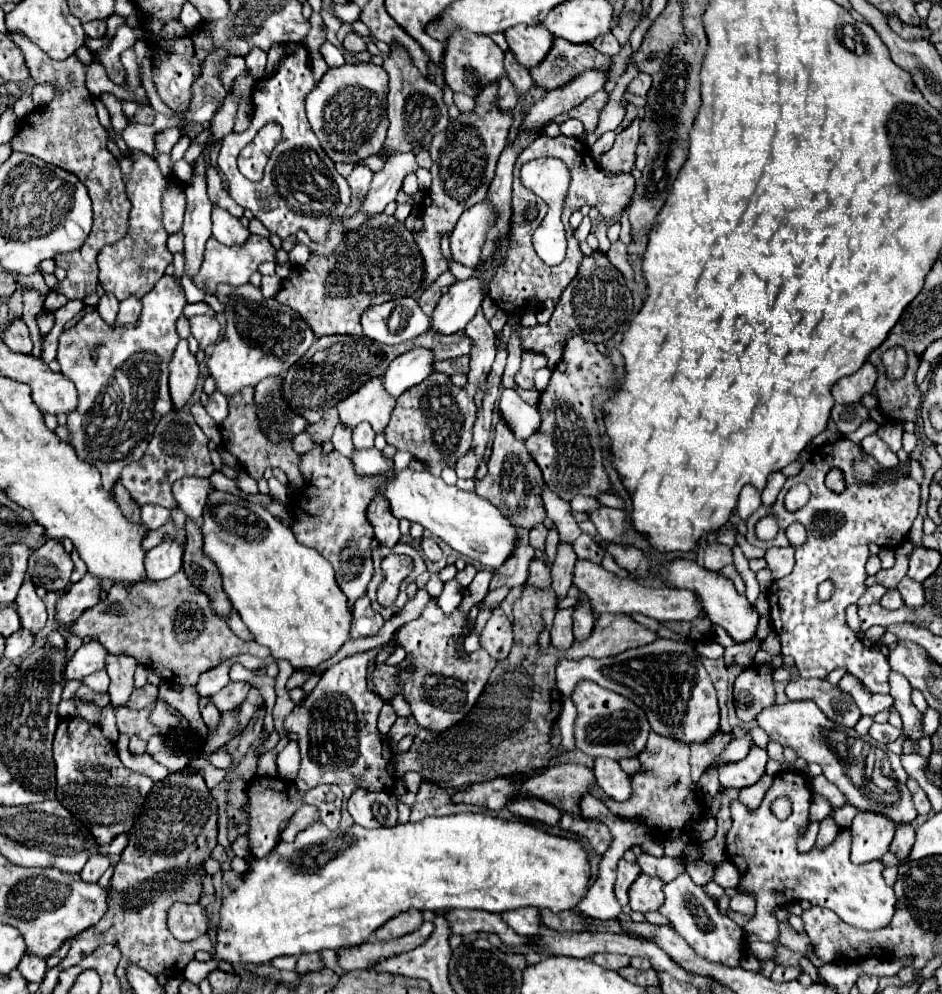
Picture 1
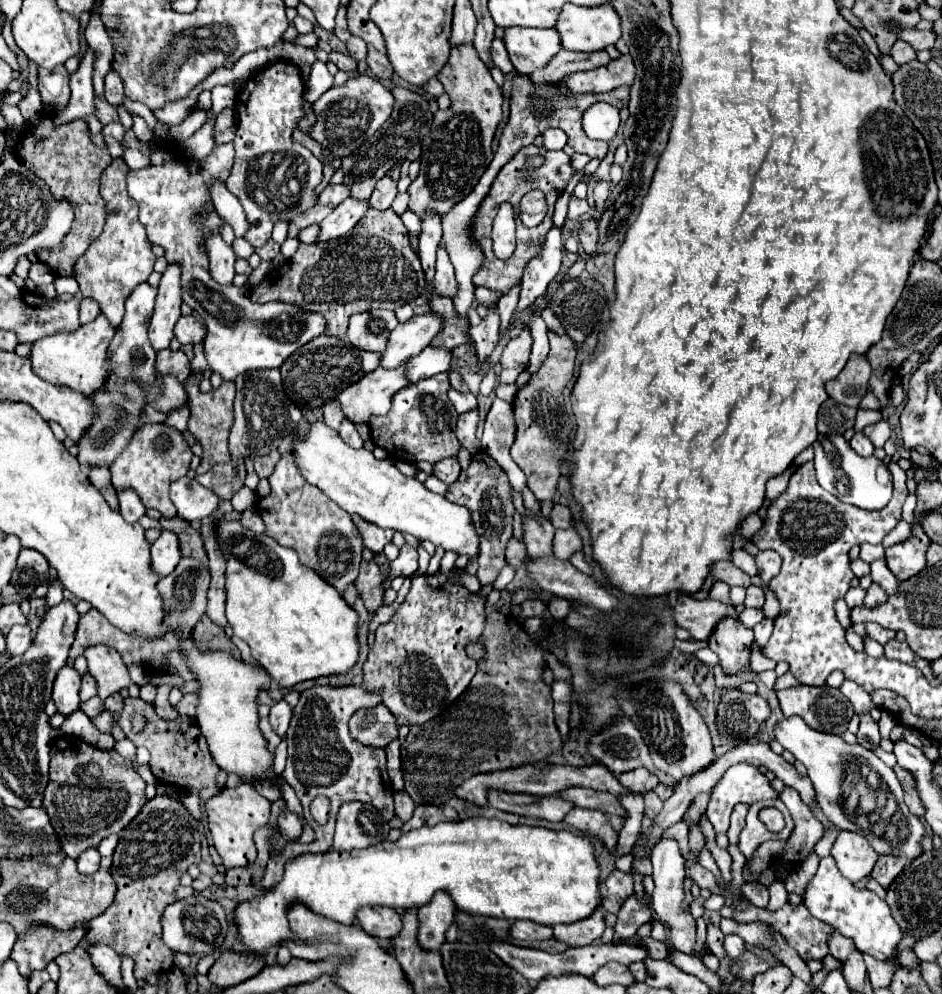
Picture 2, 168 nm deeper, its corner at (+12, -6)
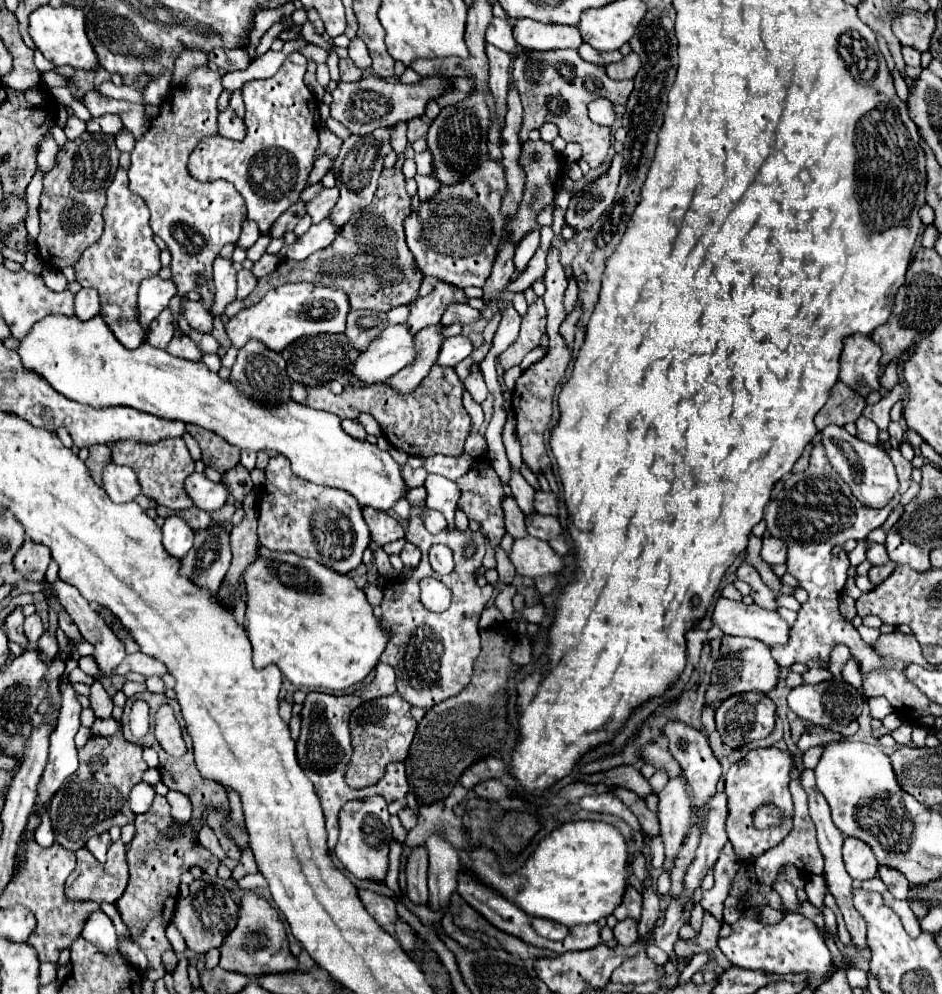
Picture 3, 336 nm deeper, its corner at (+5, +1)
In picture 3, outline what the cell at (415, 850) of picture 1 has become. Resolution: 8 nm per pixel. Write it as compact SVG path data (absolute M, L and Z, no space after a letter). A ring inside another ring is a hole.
M571 821L545 837L525 867L515 875L503 875L497 857L487 849L469 853L475 873L495 887L503 897L513 899L527 915L553 919L561 925L597 923L613 913L623 901L629 885L627 843L617 827L603 821Z

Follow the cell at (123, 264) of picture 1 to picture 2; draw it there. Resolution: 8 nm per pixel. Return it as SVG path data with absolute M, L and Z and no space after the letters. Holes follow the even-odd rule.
M114 158L112 164L102 172L102 184L100 184L100 194L106 202L106 226L104 232L100 234L98 240L90 244L90 248L78 258L74 266L74 278L80 284L80 290L86 298L92 298L100 304L100 310L104 316L110 318L112 326L118 328L124 316L124 302L132 294L132 290L146 282L148 276L152 274L156 256L152 254L152 244L146 238L144 226L138 220L138 208L136 202L128 196L126 188L126 176L130 168L126 166L124 158Z

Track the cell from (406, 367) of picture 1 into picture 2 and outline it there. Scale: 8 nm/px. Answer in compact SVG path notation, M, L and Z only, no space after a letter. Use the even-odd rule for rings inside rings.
M428 346L416 358L412 356L412 360L406 360L402 366L406 370L410 384L418 382L418 380L426 380L426 378L446 372L450 368L450 352L446 348Z

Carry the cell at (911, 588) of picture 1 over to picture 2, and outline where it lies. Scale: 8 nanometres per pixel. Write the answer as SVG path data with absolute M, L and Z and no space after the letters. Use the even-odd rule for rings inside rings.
M884 560L872 562L872 564L870 564L870 574L872 574L872 580L886 590L888 596L892 596L892 592L896 592L898 580L896 580L894 574L888 570L888 566L886 566Z

